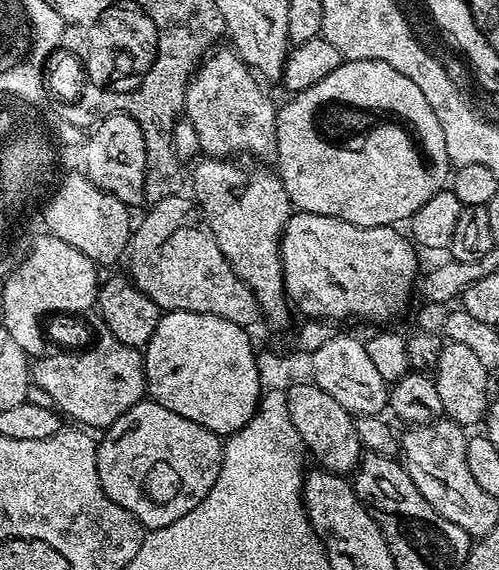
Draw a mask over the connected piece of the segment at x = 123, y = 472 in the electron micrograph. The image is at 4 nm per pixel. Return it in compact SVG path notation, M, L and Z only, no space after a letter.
M144 400L102 431L95 448L97 476L105 496L113 504L121 504L144 528L165 528L205 500L217 472L221 472L223 443L209 428Z

